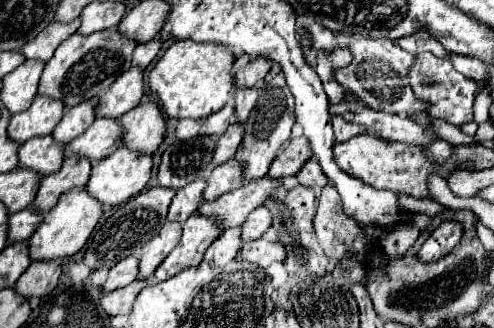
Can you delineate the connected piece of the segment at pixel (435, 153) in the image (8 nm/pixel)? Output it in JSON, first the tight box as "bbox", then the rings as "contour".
{"bbox":[425,139,453,163],"contour":[[[439,139],[439,141],[431,143],[429,147],[425,147],[425,151],[429,153],[429,159],[431,159],[431,161],[435,161],[435,163],[445,163],[445,161],[449,159],[451,151],[453,151],[453,145],[447,143],[447,141],[443,141],[443,139]]]}

